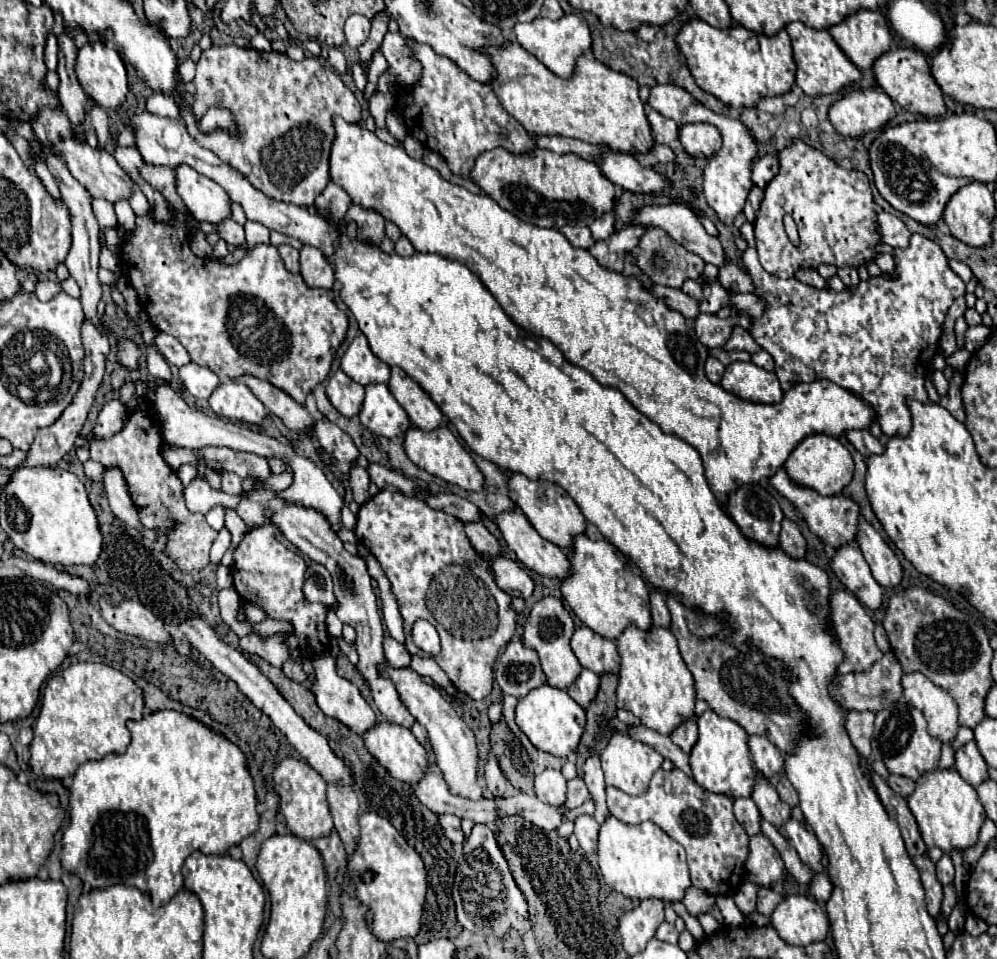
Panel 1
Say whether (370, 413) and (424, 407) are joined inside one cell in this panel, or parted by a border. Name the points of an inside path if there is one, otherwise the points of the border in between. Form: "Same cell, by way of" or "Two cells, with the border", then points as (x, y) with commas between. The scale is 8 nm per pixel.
Two cells, with the border (387, 384), (397, 403), (407, 412), (412, 426)

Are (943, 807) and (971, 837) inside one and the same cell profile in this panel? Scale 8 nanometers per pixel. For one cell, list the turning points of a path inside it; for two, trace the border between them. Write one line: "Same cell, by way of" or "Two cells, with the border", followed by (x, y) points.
Same cell, by way of (962, 821)

